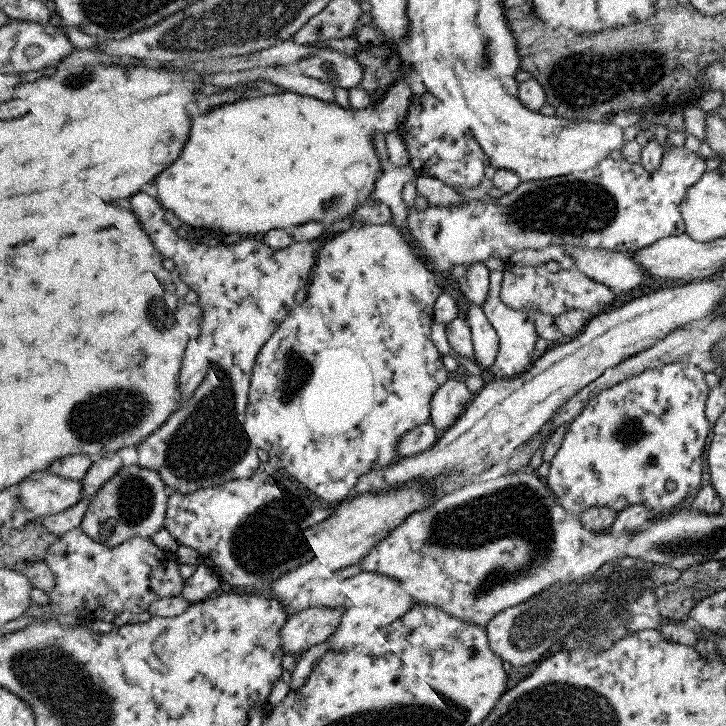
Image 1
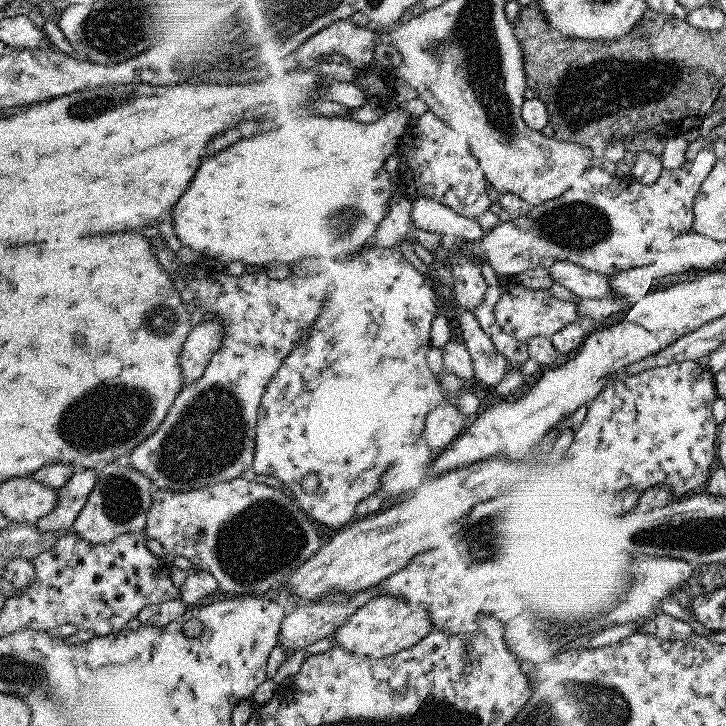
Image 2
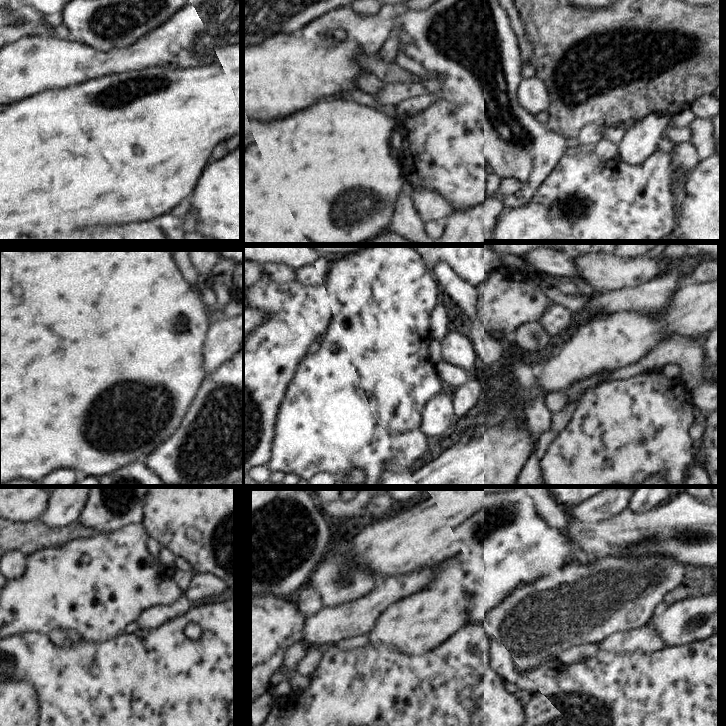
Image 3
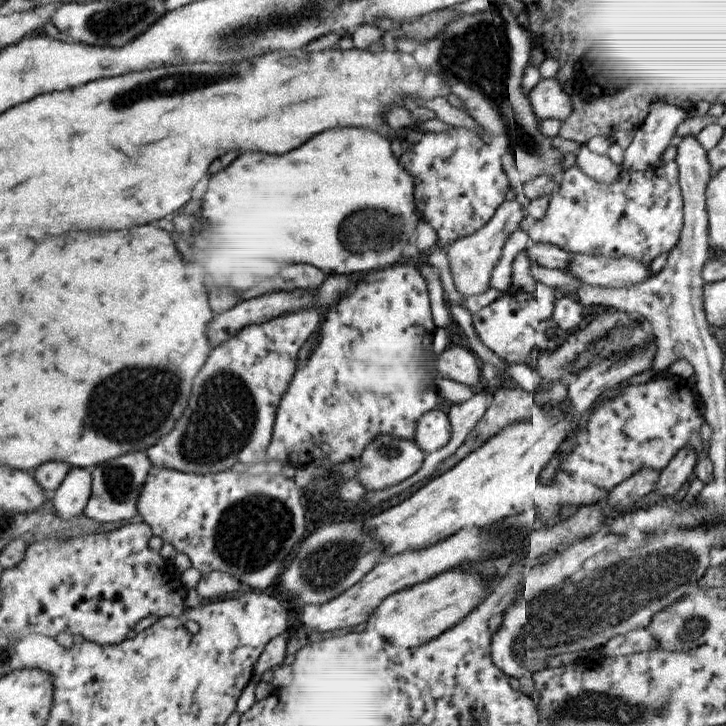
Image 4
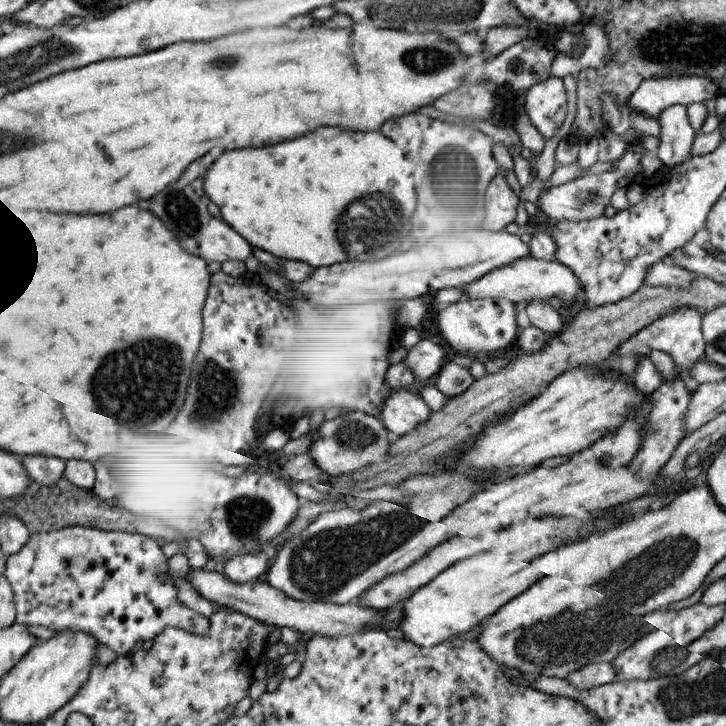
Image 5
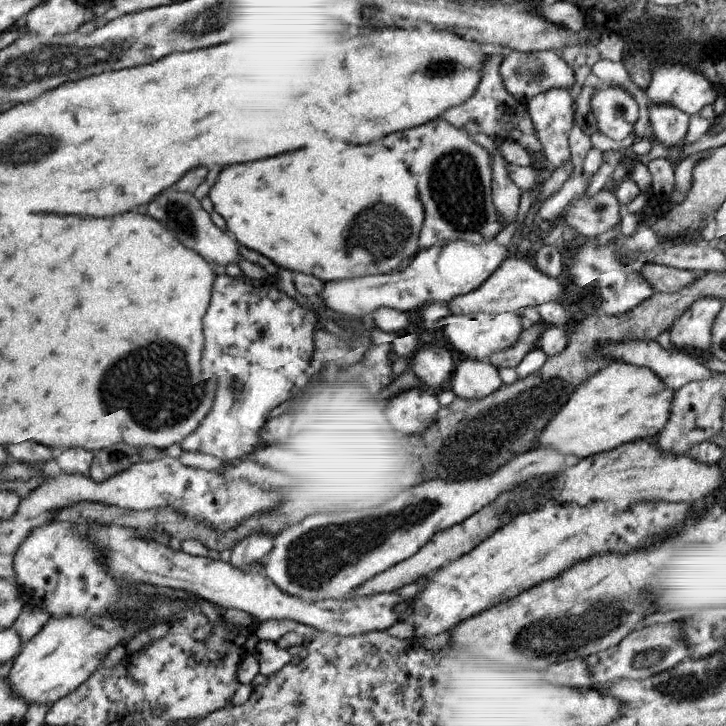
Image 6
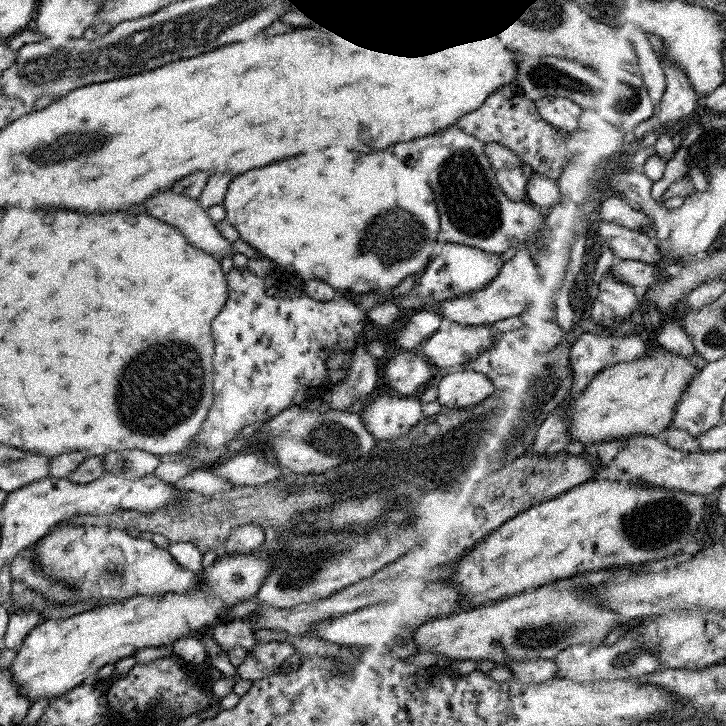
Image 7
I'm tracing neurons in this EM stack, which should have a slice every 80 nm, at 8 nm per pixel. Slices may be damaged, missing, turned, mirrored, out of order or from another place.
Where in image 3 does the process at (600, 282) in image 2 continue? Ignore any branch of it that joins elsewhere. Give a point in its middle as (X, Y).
(546, 261)

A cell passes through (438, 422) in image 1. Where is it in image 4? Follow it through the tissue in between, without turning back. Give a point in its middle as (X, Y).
(431, 433)

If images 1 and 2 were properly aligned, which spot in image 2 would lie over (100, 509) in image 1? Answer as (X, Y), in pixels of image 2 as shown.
(88, 514)

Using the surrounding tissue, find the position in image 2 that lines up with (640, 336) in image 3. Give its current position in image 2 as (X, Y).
(660, 327)

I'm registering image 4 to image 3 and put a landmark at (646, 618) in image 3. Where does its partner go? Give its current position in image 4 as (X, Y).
(660, 613)

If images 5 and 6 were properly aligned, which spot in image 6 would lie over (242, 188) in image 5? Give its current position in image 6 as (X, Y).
(244, 196)

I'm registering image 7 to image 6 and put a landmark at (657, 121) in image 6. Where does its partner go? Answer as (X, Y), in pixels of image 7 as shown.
(668, 112)

